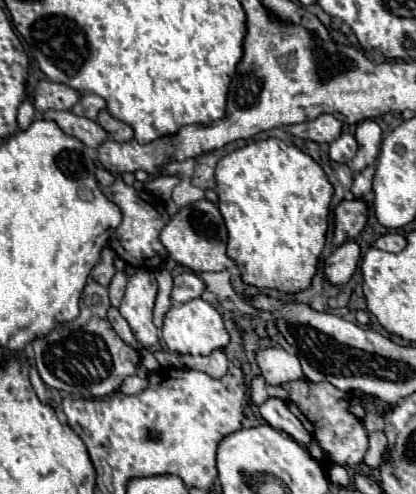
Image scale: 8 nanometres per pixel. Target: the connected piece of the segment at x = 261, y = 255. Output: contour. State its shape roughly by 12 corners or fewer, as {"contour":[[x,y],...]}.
{"contour":[[278,138],[216,164],[226,254],[256,288],[310,286],[334,194]]}

